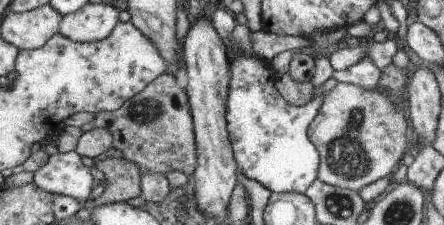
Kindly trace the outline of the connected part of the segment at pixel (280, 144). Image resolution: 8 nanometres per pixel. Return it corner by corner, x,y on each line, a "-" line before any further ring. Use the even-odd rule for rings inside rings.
226,49
229,59
229,82
227,96
223,103
225,128
235,167
242,177
249,182
256,181
268,191
276,193
305,193
306,188
317,178
319,155
308,139
307,127
314,119
318,106
325,93
300,106
292,106
279,96
274,87
276,71
268,61
256,55
238,54

